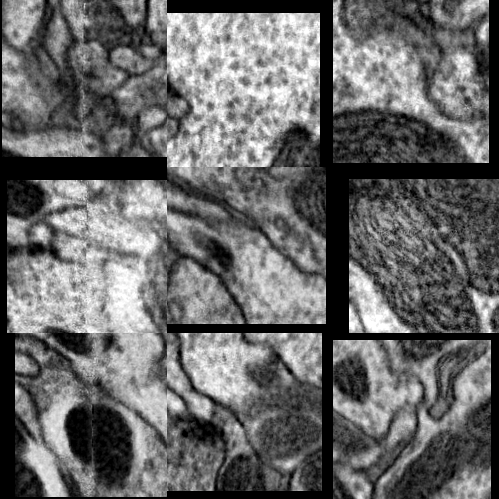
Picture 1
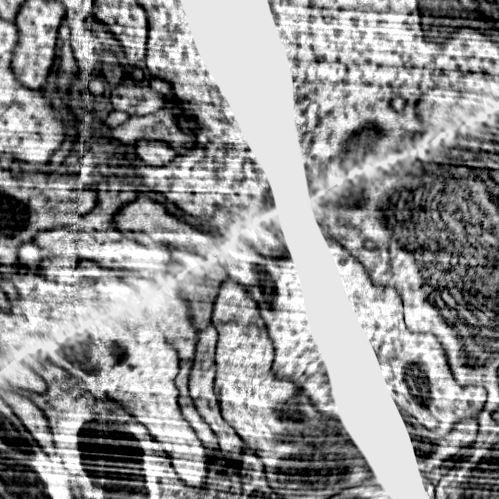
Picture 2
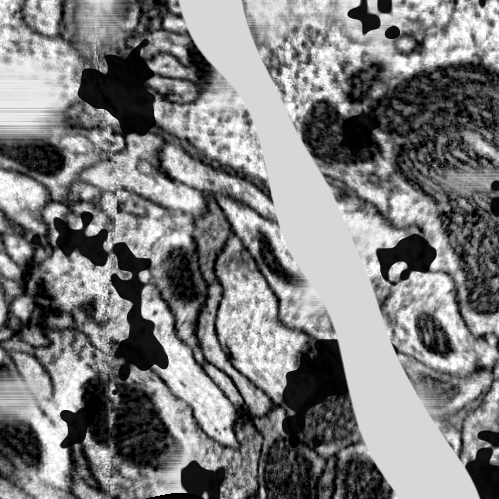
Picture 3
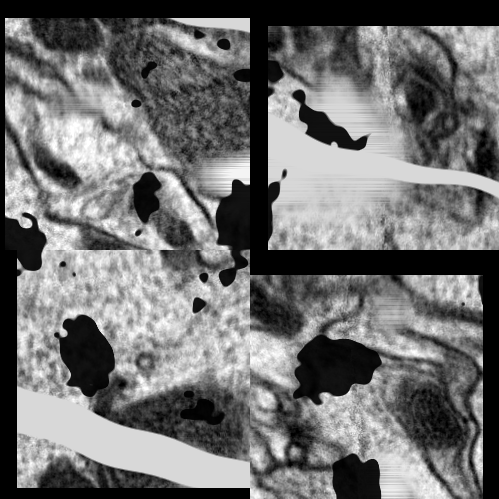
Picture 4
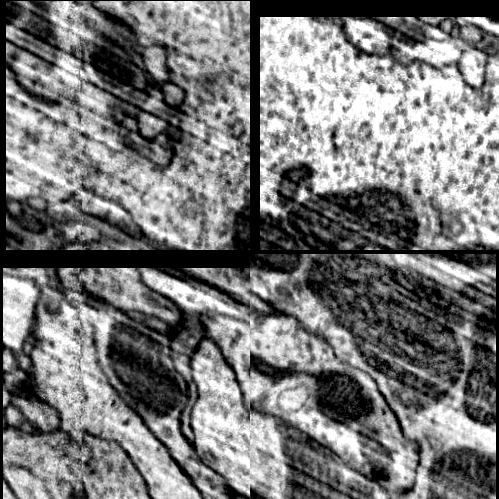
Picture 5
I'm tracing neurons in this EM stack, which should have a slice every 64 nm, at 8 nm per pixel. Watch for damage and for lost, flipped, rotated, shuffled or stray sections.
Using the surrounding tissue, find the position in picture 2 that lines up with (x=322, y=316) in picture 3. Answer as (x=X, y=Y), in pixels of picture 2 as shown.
(x=313, y=369)

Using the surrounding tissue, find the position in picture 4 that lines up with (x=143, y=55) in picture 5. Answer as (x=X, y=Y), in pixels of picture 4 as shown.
(x=453, y=73)

